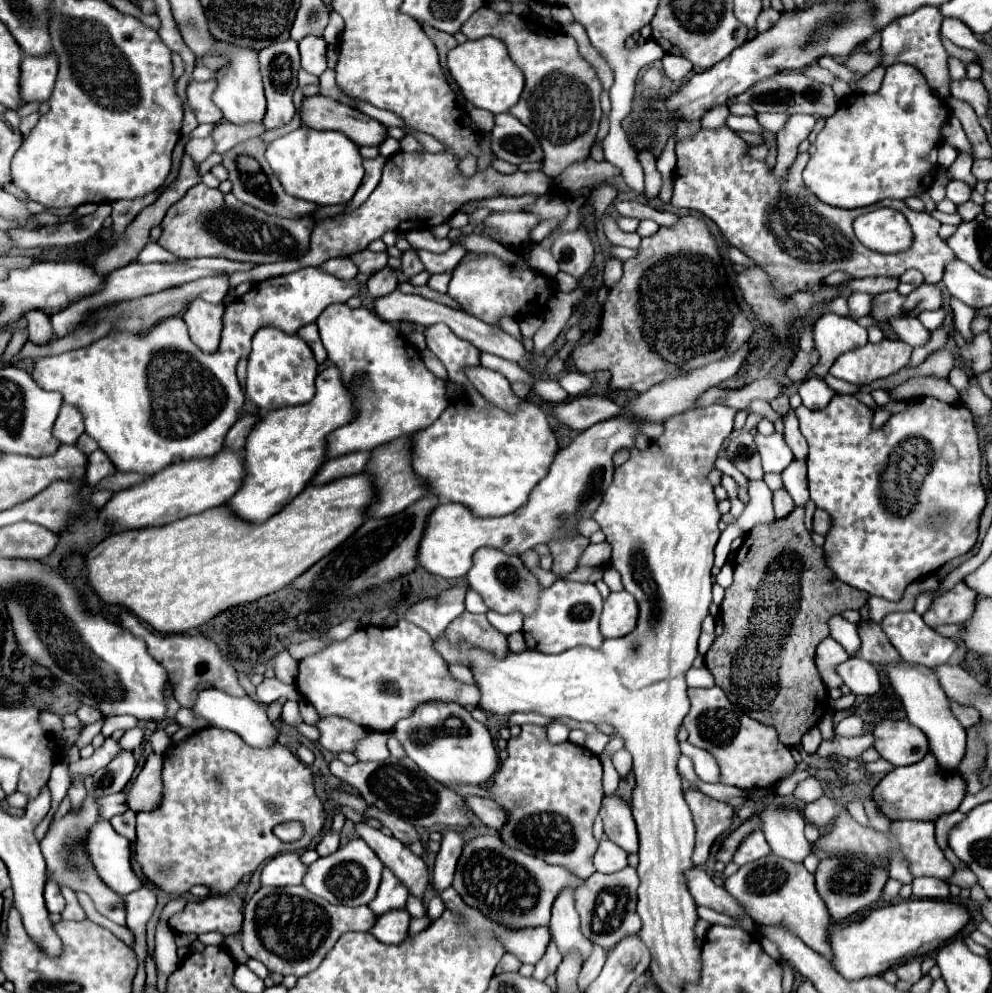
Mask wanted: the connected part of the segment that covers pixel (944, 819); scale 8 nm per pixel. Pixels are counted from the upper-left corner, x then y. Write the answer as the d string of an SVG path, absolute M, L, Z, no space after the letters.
M954 811L950 815L942 815L940 819L936 819L936 841L938 845L944 849L948 845L948 831L960 823L964 819L964 815L960 811Z

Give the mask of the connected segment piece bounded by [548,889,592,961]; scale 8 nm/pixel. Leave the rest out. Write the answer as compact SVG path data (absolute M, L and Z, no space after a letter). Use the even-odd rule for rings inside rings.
M564 889L552 907L552 919L550 919L550 935L556 941L556 947L562 955L568 955L570 951L578 951L582 961L586 961L592 953L592 943L582 937L580 933L580 917L574 909L574 895L572 891Z

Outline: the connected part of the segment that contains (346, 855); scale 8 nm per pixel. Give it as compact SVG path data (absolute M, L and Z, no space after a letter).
M352 839L344 847L340 847L336 853L316 859L308 867L302 885L310 893L326 899L332 905L358 907L358 905L368 905L372 901L372 897L376 897L382 869L384 869L384 865L378 861L376 853L372 853L368 843L364 839Z

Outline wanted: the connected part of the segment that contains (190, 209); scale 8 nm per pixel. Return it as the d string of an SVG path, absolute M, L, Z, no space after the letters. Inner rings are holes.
M200 183L168 209L158 245L174 253L178 259L226 257L232 261L274 263L302 257L308 251L312 229L314 217L284 219L268 215L260 209L252 209L252 205L236 201L232 193L222 193L220 189L210 189Z

